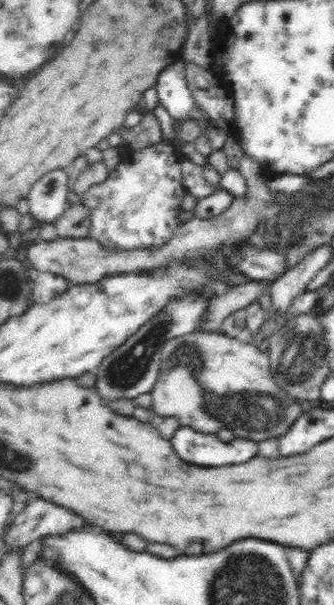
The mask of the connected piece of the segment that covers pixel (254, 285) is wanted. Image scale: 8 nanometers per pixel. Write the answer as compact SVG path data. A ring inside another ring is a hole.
M249 280L242 285L234 286L212 299L211 309L208 311L207 322L203 331L218 331L219 323L233 311L246 308L250 303L257 303L258 297L268 293L268 287L274 280Z

